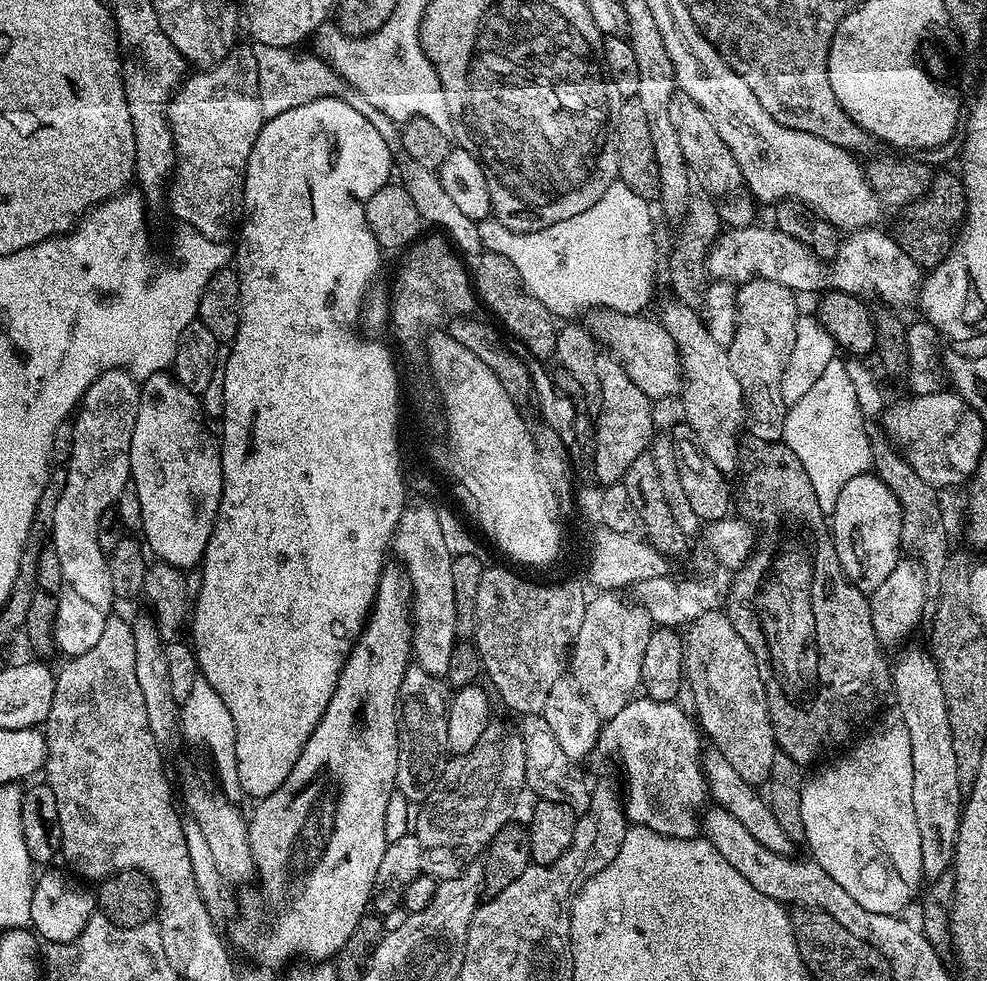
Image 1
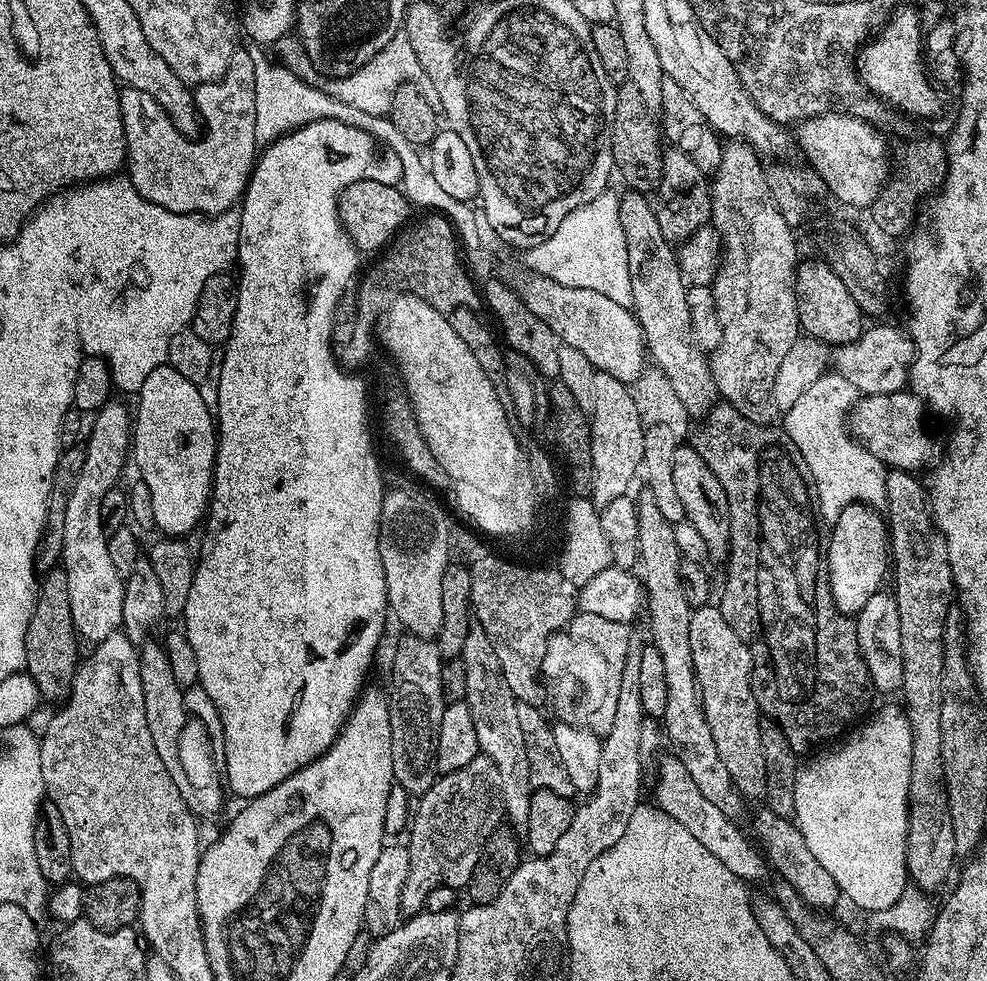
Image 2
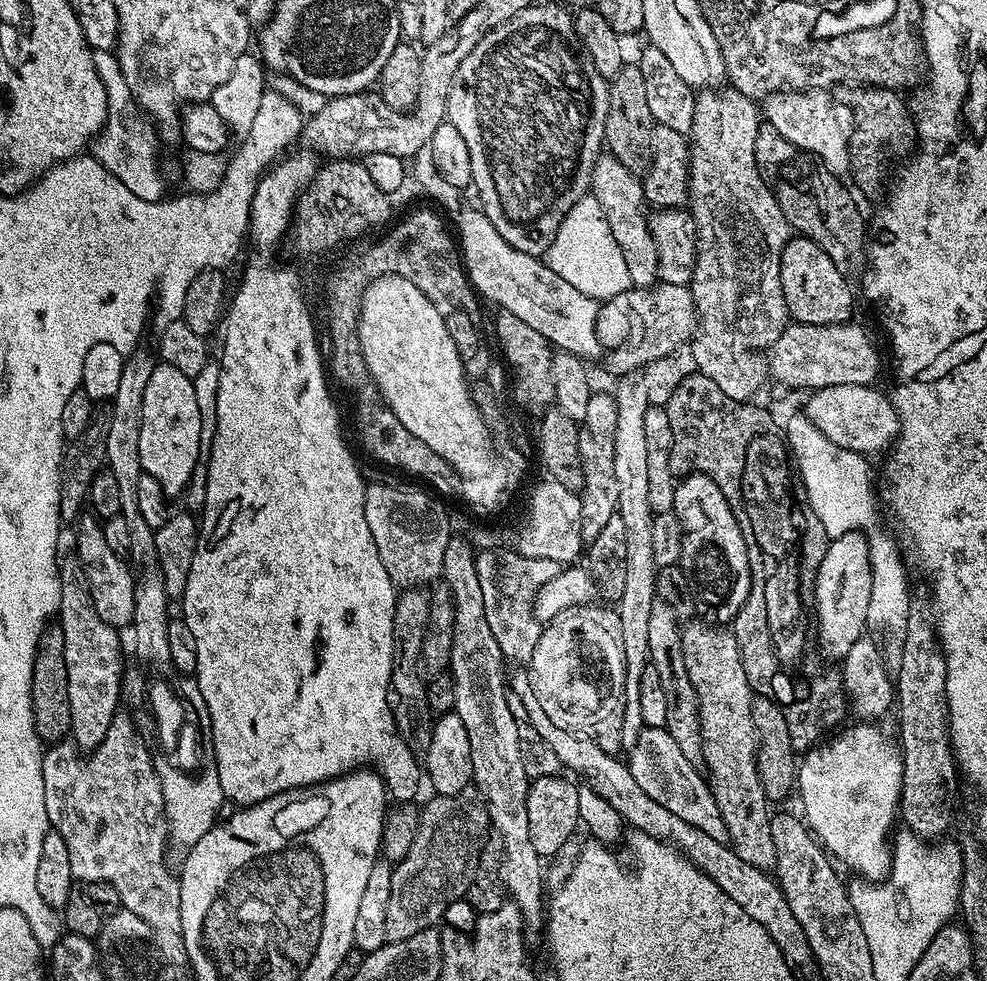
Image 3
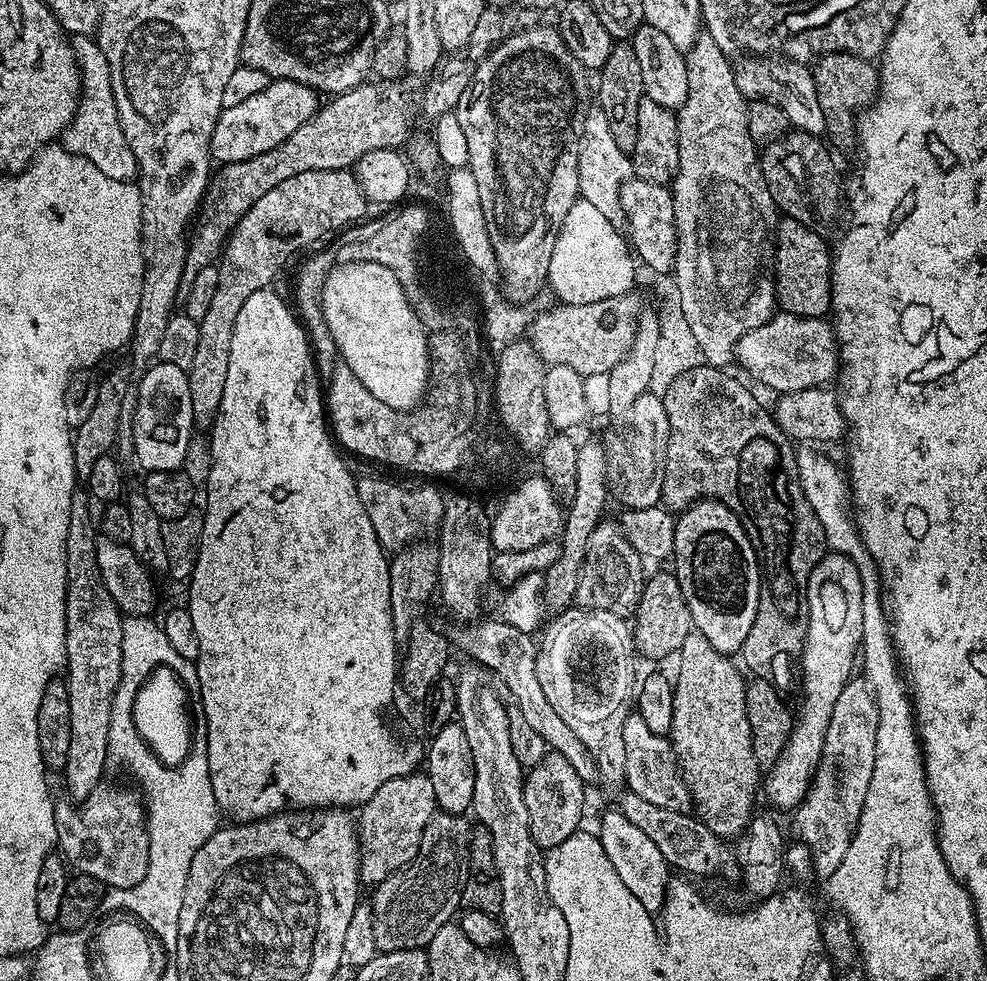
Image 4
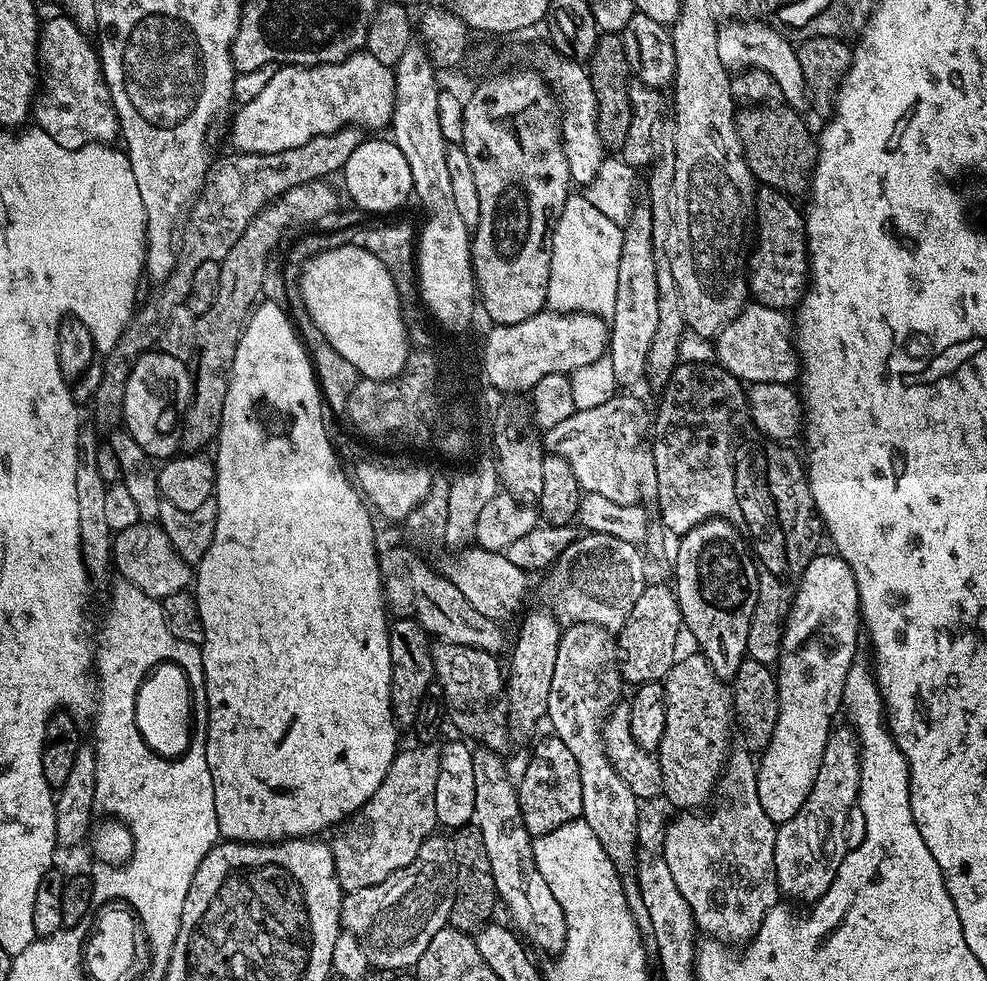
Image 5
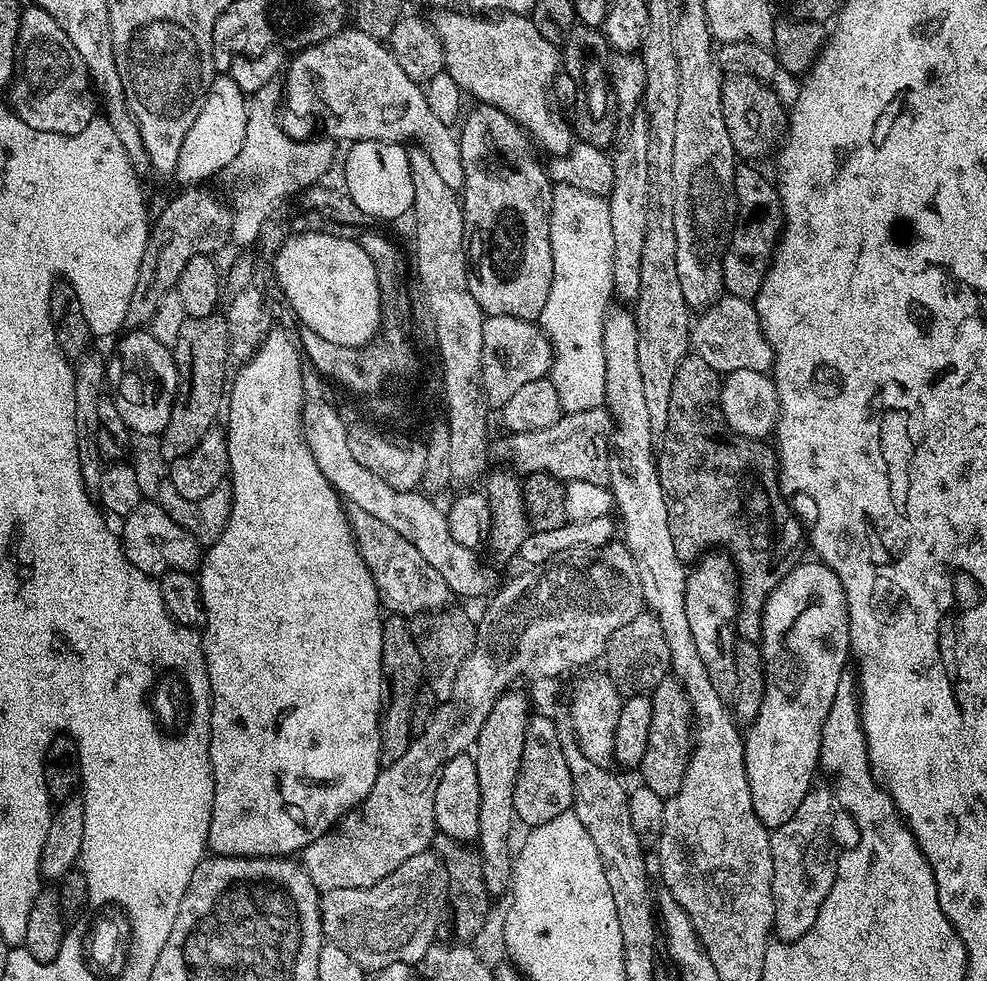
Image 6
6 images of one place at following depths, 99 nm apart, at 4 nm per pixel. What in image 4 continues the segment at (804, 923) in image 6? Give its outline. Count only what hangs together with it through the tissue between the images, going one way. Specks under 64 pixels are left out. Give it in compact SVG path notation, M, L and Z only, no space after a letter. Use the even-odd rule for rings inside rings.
M853 678L842 690L842 694L838 694L838 702L834 702L834 714L830 714L830 726L826 726L826 742L822 746L822 754L820 755L820 765L816 768L816 772L812 775L812 784L808 788L808 792L804 796L804 801L794 809L796 816L796 828L800 831L798 836L799 843L804 844L810 850L812 855L812 872L815 875L835 877L838 866L842 866L842 858L846 858L846 850L852 841L852 834L856 830L856 825L860 823L860 811L864 809L864 799L866 798L866 790L870 786L870 774L874 774L874 746L876 745L876 735L878 734L878 706L876 700L872 696L872 692L868 689L868 685L863 679Z

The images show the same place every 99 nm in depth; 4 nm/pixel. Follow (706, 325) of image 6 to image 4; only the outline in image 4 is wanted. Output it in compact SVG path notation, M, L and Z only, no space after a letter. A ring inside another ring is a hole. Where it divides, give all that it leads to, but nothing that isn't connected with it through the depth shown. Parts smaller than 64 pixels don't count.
M777 311L762 326L750 330L750 334L742 334L736 343L734 353L735 363L741 364L754 379L768 388L773 388L776 394L797 392L807 388L818 388L827 385L828 379L835 377L838 372L838 345L836 334L832 331L831 323L819 316L795 316L789 312Z

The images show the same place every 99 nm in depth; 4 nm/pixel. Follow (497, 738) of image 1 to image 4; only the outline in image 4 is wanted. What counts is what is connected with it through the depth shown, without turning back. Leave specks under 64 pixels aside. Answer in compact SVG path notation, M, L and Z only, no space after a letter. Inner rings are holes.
M437 810L430 822L426 822L426 830L422 830L420 849L412 862L401 872L395 872L375 885L373 892L376 893L370 897L370 903L374 938L380 952L427 949L434 934L457 915L468 877L468 851L474 831L473 821L468 821L468 818L464 814Z

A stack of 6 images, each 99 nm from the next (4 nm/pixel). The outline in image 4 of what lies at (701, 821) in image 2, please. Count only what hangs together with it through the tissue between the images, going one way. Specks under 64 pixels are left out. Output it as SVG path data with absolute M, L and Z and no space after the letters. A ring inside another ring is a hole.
M639 710L628 713L622 726L622 742L626 746L627 791L638 794L638 798L646 798L646 802L654 802L654 806L666 806L666 810L688 812L693 807L692 795L688 793L680 767L676 765L671 739L648 729Z

